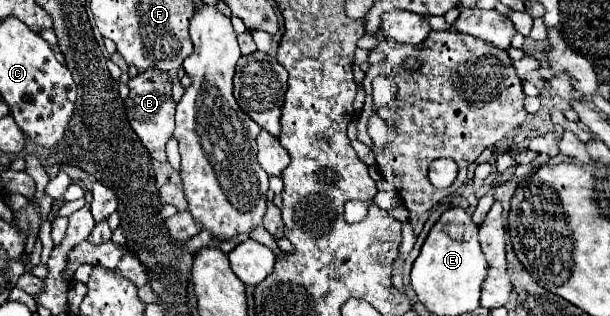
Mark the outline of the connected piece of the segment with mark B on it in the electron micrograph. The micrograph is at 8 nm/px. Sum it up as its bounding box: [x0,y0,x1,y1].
[125,68,175,162]

